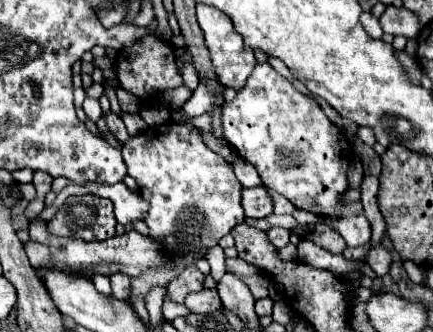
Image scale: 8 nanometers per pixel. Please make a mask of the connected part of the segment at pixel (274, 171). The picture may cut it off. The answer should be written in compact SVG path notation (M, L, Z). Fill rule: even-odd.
M257 64L245 88L237 92L233 102L223 106L223 132L225 132L225 140L237 152L237 156L255 166L263 186L285 196L295 208L307 210L315 216L329 218L329 220L343 218L343 216L357 216L363 212L361 202L343 202L343 194L349 188L347 168L353 158L347 138L335 124L331 124L331 120L325 116L325 112L319 108L315 100L297 92L287 78L283 78L273 70L271 64ZM341 202L343 202L343 210L341 214L337 214L335 208Z

